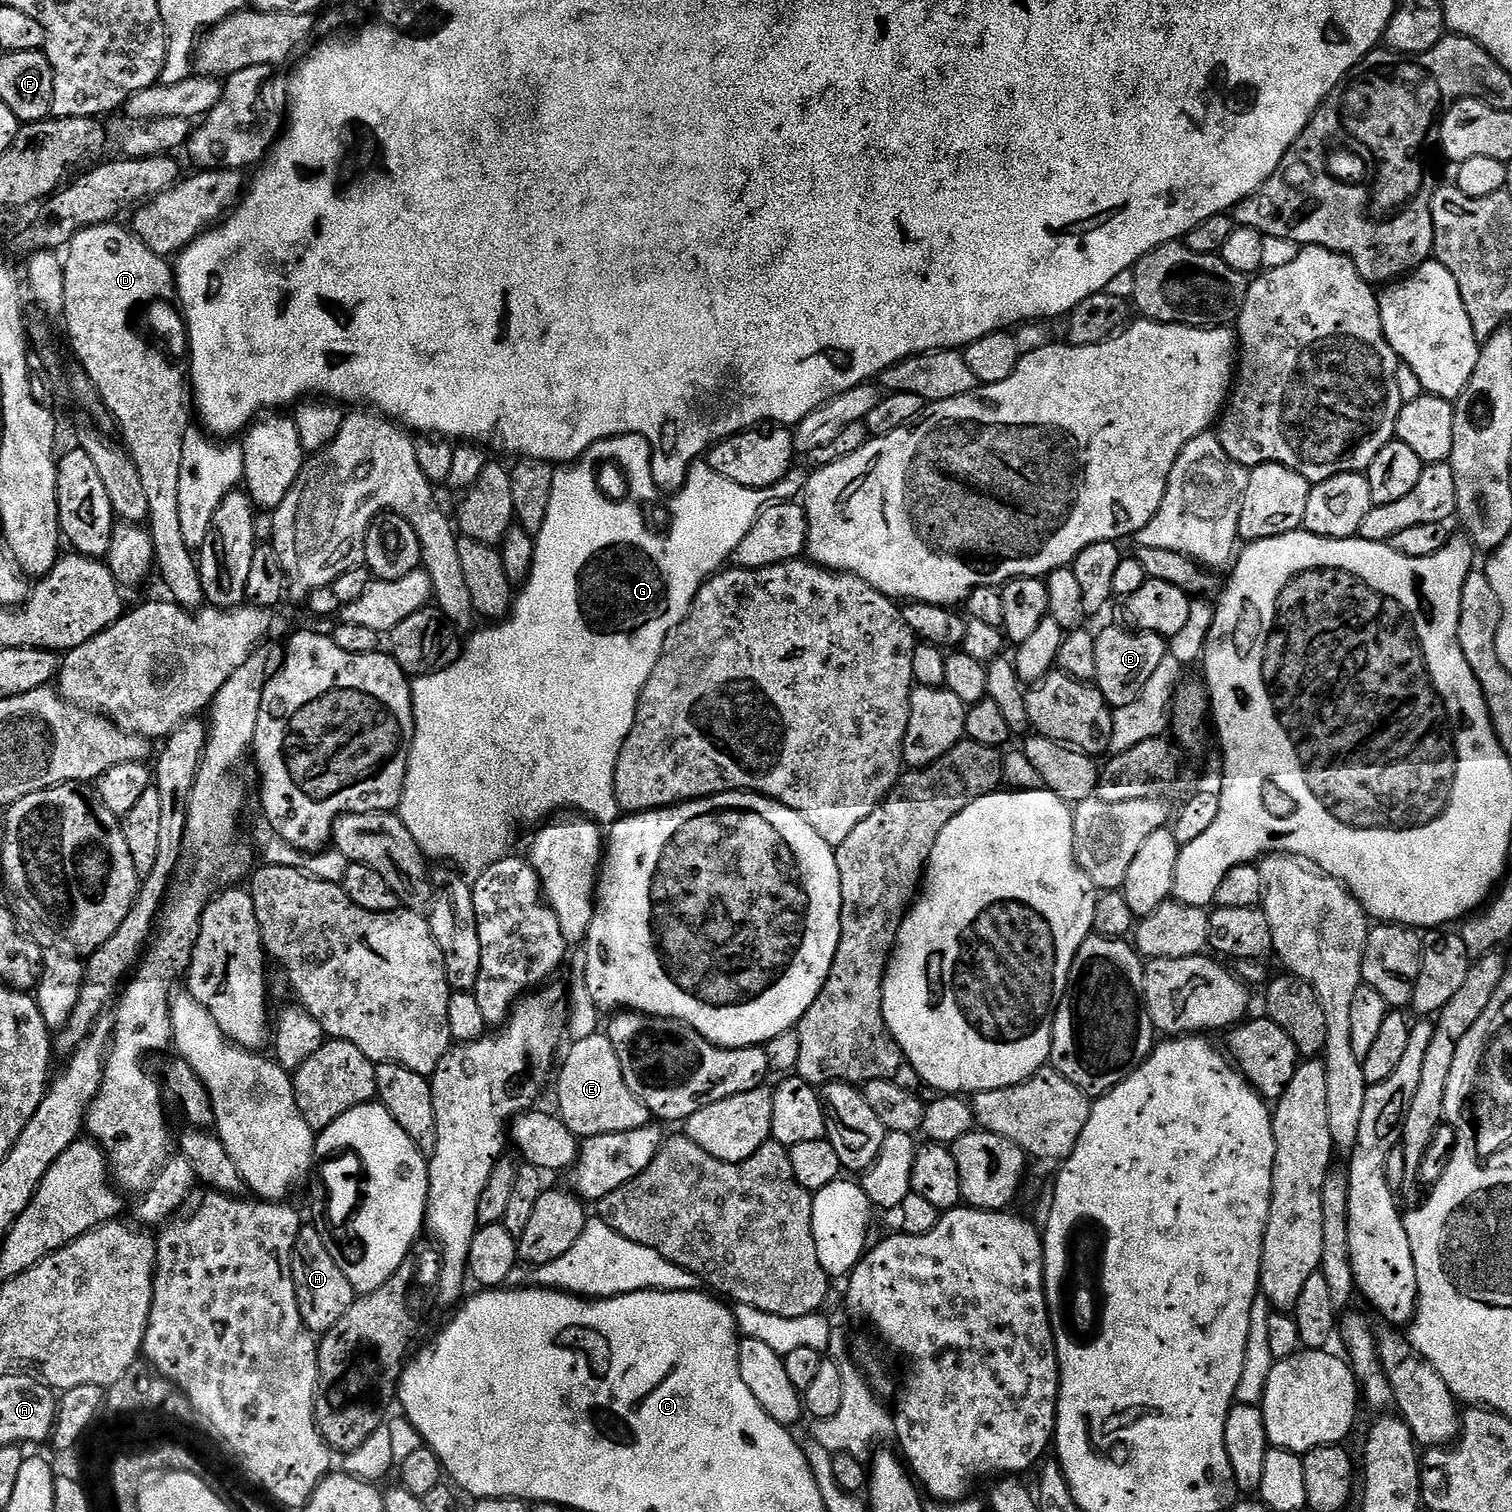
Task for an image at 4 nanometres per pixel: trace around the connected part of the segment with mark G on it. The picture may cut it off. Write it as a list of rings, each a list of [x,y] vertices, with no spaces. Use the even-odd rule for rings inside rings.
[[[615,436],[603,440],[590,446],[590,450],[586,450],[571,466],[561,467],[557,471],[554,490],[550,490],[550,510],[546,510],[546,522],[542,530],[534,536],[536,553],[532,573],[519,589],[510,615],[491,626],[484,626],[488,628],[477,627],[471,633],[473,636],[465,642],[460,657],[453,664],[445,663],[436,671],[429,672],[427,676],[418,676],[411,681],[416,729],[398,815],[405,823],[406,830],[414,834],[414,842],[418,842],[425,857],[433,861],[440,860],[436,862],[447,862],[465,877],[475,878],[481,876],[490,866],[494,866],[494,862],[509,855],[511,848],[508,847],[516,836],[516,827],[519,824],[536,826],[547,821],[553,814],[560,814],[565,810],[575,810],[601,826],[611,826],[621,819],[618,798],[614,794],[614,770],[618,754],[630,730],[636,724],[636,707],[640,695],[658,658],[664,652],[666,638],[687,618],[700,587],[731,561],[738,542],[742,542],[742,538],[750,534],[761,512],[769,504],[792,502],[803,493],[809,473],[801,468],[793,467],[792,471],[786,474],[786,478],[778,481],[773,488],[751,488],[738,486],[738,482],[730,482],[730,478],[715,472],[706,462],[691,464],[686,482],[680,487],[679,492],[669,499],[672,501],[668,504],[668,512],[672,517],[668,520],[668,532],[662,533],[661,536],[652,529],[652,524],[648,521],[647,508],[655,502],[656,496],[658,497],[658,489],[652,477],[652,448],[646,442],[646,438]],[[620,468],[624,471],[624,484],[628,489],[625,490],[621,500],[615,500],[612,497],[612,484],[619,482]]]

